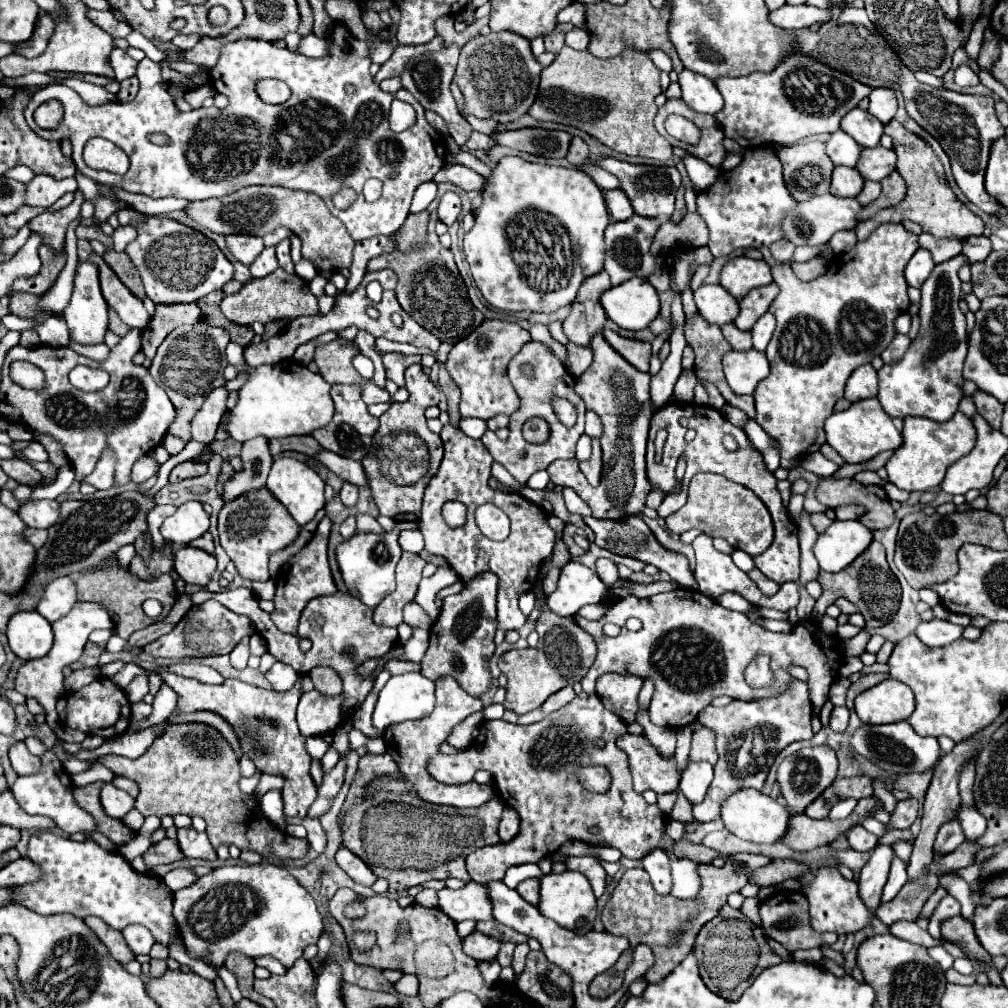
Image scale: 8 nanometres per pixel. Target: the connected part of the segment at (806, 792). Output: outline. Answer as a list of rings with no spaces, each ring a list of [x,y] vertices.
[[[814,746],[814,748],[802,748],[796,754],[788,756],[780,766],[776,774],[776,782],[780,786],[780,794],[786,798],[788,808],[794,814],[802,814],[808,804],[812,804],[836,778],[838,760],[830,746]]]

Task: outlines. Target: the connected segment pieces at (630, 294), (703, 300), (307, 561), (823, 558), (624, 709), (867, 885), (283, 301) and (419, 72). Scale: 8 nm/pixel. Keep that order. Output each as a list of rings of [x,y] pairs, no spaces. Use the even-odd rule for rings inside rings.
[[[632,278],[600,296],[606,316],[624,330],[642,330],[658,316],[658,292],[644,278]]]
[[[720,284],[700,286],[694,292],[694,300],[698,312],[712,324],[724,326],[728,322],[734,322],[734,318],[738,316],[738,300],[732,294],[728,294]]]
[[[322,518],[322,522],[318,524],[314,536],[310,538],[310,542],[298,552],[294,554],[278,572],[276,576],[276,596],[274,596],[274,612],[270,614],[272,622],[288,634],[296,634],[296,626],[300,620],[302,610],[306,608],[306,604],[316,598],[316,596],[324,596],[324,594],[334,594],[336,592],[336,584],[328,566],[328,558],[326,558],[326,546],[328,546],[328,534],[330,534],[330,518]]]
[[[834,520],[814,544],[814,556],[822,570],[840,572],[872,542],[872,532],[858,520]]]
[[[604,674],[596,682],[598,698],[610,712],[620,716],[624,724],[632,724],[636,720],[640,688],[642,688],[642,680],[636,680],[636,676]]]
[[[878,844],[860,872],[860,882],[858,882],[860,898],[864,898],[864,904],[868,904],[870,910],[876,910],[880,906],[880,894],[888,880],[892,858],[894,858],[894,850],[890,846]]]
[[[280,270],[280,272],[272,272],[266,278],[258,278],[258,280],[248,282],[240,292],[226,296],[220,304],[220,308],[230,322],[250,326],[252,322],[268,324],[278,318],[298,318],[298,316],[316,314],[318,300],[310,292],[306,280],[298,280],[296,274],[286,274]]]
[[[444,44],[440,52],[426,52],[426,54],[414,56],[414,58],[410,58],[406,62],[406,66],[404,66],[402,74],[400,74],[400,80],[402,80],[402,88],[408,90],[410,94],[414,94],[414,98],[424,108],[438,112],[446,120],[448,132],[450,132],[450,136],[454,138],[456,144],[466,144],[466,140],[472,134],[472,126],[466,122],[464,116],[460,116],[460,112],[456,108],[456,100],[454,100],[454,96],[450,92],[450,82],[452,82],[456,64],[458,64],[458,54],[460,54],[460,48],[456,44],[450,44],[450,46]]]

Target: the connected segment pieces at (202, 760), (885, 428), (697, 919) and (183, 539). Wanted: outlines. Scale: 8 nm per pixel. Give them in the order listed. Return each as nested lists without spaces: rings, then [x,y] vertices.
[[[168,724],[156,738],[156,744],[140,758],[130,759],[108,754],[98,762],[110,768],[116,776],[134,780],[140,786],[136,798],[136,810],[142,816],[202,816],[206,820],[206,834],[212,846],[236,844],[240,850],[256,850],[264,858],[304,858],[308,842],[292,838],[274,828],[258,808],[258,802],[250,794],[242,794],[238,788],[240,766],[236,752],[228,742],[210,726],[204,724]]]
[[[878,398],[860,400],[860,402],[854,402],[844,412],[834,412],[832,416],[826,418],[824,430],[826,430],[828,444],[832,448],[836,448],[836,452],[840,452],[840,456],[848,464],[866,462],[866,460],[874,458],[876,454],[880,454],[884,450],[896,450],[902,444],[900,432],[894,428],[892,418],[882,410]]]
[[[732,854],[726,858],[724,868],[716,868],[712,864],[700,864],[698,874],[702,880],[700,892],[692,900],[680,900],[674,896],[662,896],[654,890],[650,876],[642,868],[632,868],[624,872],[622,880],[616,884],[608,904],[602,910],[604,930],[614,936],[626,936],[630,942],[646,944],[654,952],[654,966],[646,972],[648,982],[664,980],[692,950],[694,940],[700,928],[712,920],[718,910],[726,904],[730,892],[738,892],[748,882],[748,872],[752,868],[760,868],[770,864],[772,858],[756,856],[756,854]]]
[[[190,500],[178,506],[178,510],[164,520],[160,532],[164,540],[186,546],[194,538],[208,532],[208,528],[210,528],[210,518],[204,512],[204,506],[196,500]]]

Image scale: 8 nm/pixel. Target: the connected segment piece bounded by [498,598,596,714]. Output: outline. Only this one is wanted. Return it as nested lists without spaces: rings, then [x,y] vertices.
[[[542,598],[542,616],[536,622],[536,632],[540,634],[540,642],[536,648],[526,648],[526,652],[504,652],[498,660],[500,672],[508,678],[506,684],[506,700],[504,708],[516,714],[526,714],[540,708],[550,694],[562,690],[566,682],[576,682],[586,676],[596,658],[596,642],[584,632],[576,622],[564,620],[554,612],[548,612],[546,598]]]

